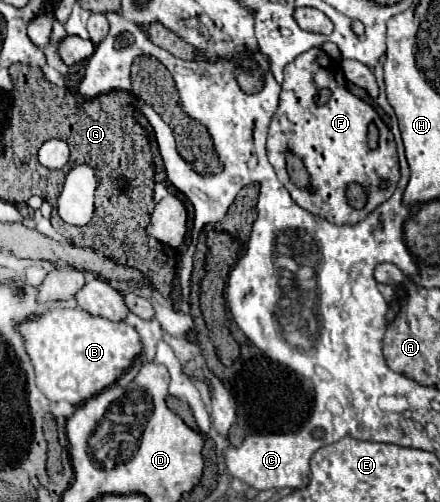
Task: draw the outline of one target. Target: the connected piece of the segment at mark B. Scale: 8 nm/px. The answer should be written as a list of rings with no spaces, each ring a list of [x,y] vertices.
[[[81,308],[49,310],[39,318],[19,324],[19,332],[25,338],[25,348],[33,360],[37,386],[53,402],[67,400],[79,406],[115,384],[115,380],[133,364],[133,358],[145,354],[143,340],[135,328],[125,322],[93,316]]]

